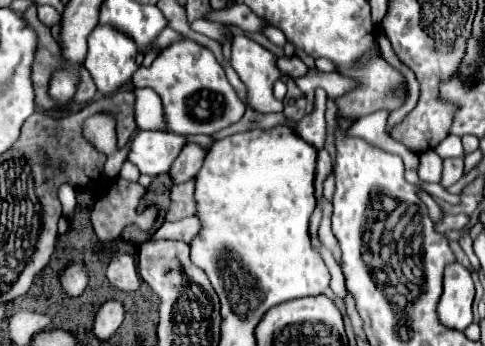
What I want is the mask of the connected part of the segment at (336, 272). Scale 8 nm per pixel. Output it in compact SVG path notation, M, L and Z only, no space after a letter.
M321 245L320 252L331 275L330 287L332 291L338 295L340 301L346 301L345 279L341 268L334 261L332 253L328 253L323 245Z

